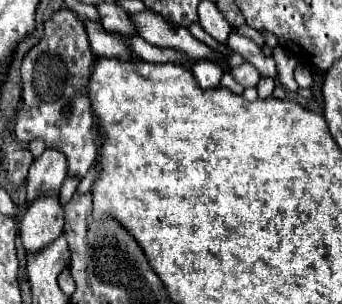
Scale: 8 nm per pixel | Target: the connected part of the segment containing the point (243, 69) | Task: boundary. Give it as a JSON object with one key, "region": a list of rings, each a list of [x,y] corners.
{"region":[[[242,63],[238,67],[232,67],[232,77],[242,85],[242,87],[256,87],[258,85],[258,79],[260,79],[260,73],[256,67],[248,65],[248,63]]]}

